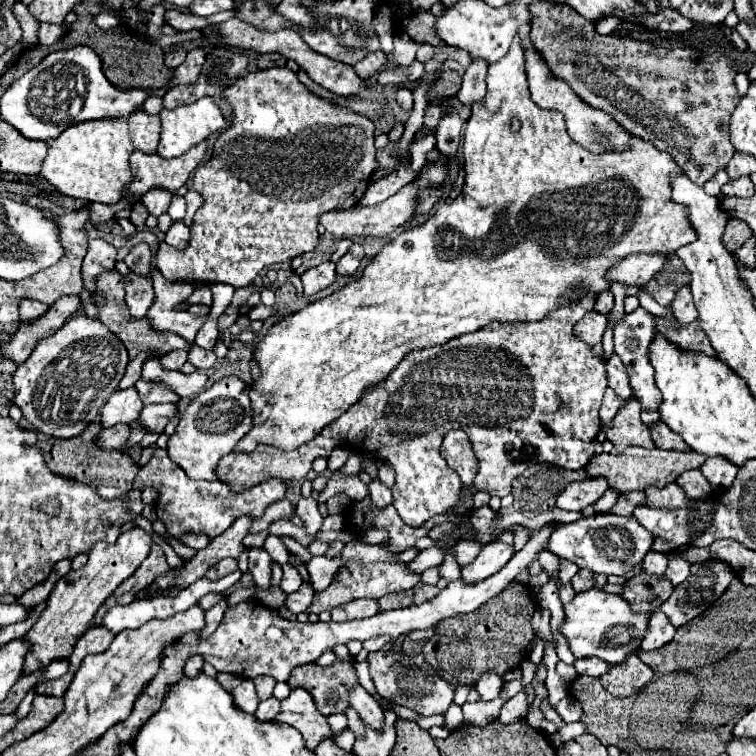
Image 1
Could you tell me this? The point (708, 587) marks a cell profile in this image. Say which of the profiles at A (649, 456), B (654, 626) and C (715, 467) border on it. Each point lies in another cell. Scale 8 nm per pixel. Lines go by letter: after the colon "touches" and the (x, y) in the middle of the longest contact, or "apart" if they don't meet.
A: apart
B: touches (668, 618)
C: apart

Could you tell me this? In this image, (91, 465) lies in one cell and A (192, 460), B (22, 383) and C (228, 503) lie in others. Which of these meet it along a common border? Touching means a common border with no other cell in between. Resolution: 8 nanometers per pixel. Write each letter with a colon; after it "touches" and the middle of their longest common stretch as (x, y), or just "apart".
A: apart
B: touches (75, 436)
C: touches (134, 477)

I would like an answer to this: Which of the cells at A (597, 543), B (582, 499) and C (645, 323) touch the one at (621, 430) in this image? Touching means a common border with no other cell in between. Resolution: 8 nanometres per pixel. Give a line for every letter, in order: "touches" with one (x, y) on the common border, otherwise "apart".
A: apart
B: apart
C: touches (637, 403)

